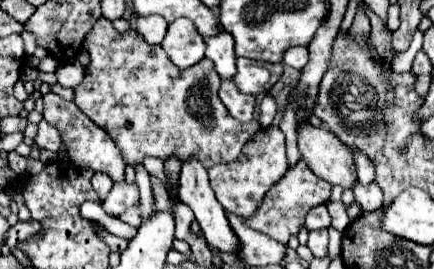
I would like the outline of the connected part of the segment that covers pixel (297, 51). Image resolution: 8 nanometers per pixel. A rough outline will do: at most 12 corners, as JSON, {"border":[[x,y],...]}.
{"border":[[293,46],[285,52],[287,66],[297,70],[309,62],[307,46]]}

